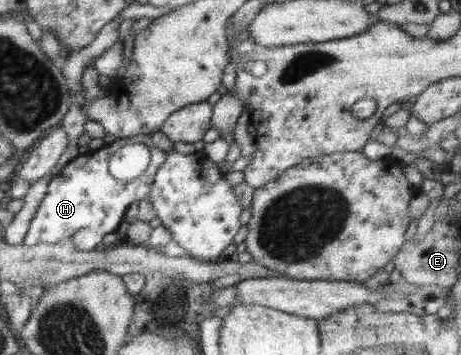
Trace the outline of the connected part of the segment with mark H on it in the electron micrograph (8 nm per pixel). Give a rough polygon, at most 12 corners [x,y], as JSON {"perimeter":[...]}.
{"perimeter":[[122,139],[78,156],[51,178],[25,245],[72,239],[94,250],[141,181],[107,173]]}

